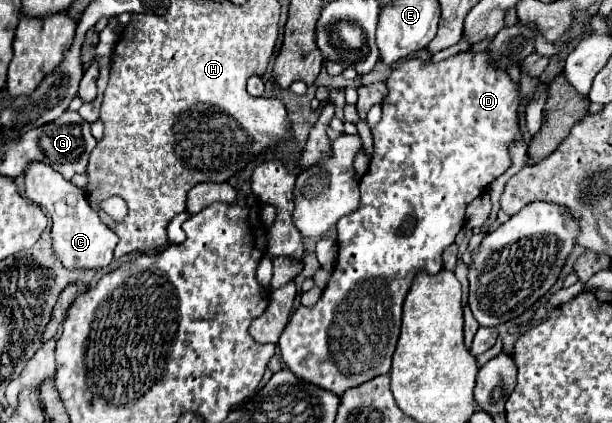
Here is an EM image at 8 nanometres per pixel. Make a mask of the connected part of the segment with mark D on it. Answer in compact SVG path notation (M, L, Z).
M462 52L462 54L456 54L440 64L432 64L432 62L424 62L420 58L412 58L412 60L406 60L402 64L398 64L390 78L386 80L386 86L388 86L388 96L382 104L382 118L380 122L372 128L372 138L374 138L374 156L370 160L370 166L368 166L368 172L362 176L360 180L360 208L348 216L344 216L336 228L338 228L338 260L336 260L336 266L334 266L334 272L332 272L332 278L330 278L330 284L324 288L320 300L306 308L306 306L300 306L288 326L284 328L280 340L278 340L278 346L280 346L280 354L282 354L282 360L284 364L288 366L288 370L298 376L300 380L304 382L310 382L318 388L324 388L324 390L330 390L332 394L336 396L342 396L348 388L354 388L358 384L364 384L376 376L382 376L382 374L388 374L390 372L390 364L392 364L392 354L396 350L396 342L398 342L398 334L400 334L400 324L402 324L402 304L404 304L404 298L414 282L414 276L418 272L428 272L428 274L438 274L442 270L442 252L454 244L458 232L464 228L466 224L466 206L478 198L486 186L498 178L508 166L510 166L510 152L508 152L508 146L510 142L514 142L518 138L518 124L516 124L516 106L518 106L518 96L516 96L516 90L514 90L514 84L510 80L510 76L502 70L496 70L494 64L490 64L486 52Z

